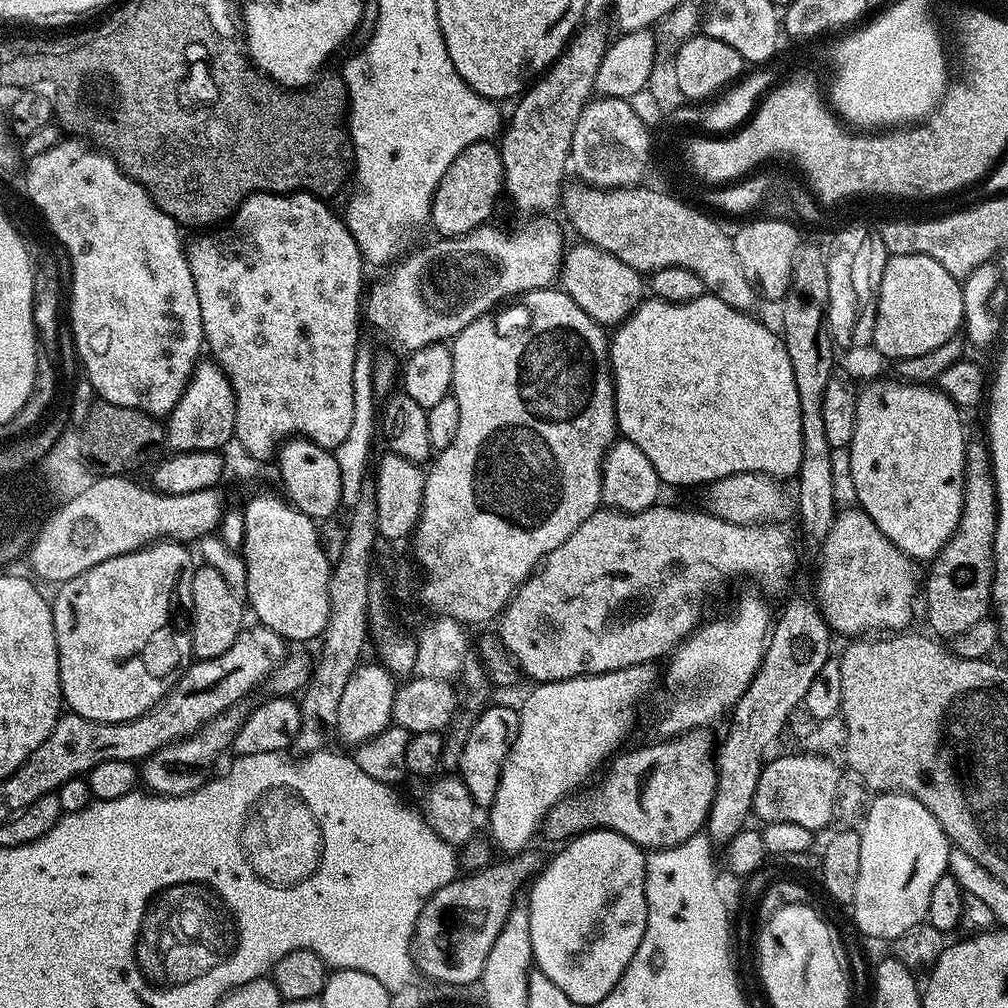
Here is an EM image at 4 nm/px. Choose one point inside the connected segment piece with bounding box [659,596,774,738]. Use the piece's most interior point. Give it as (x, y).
(709, 671)

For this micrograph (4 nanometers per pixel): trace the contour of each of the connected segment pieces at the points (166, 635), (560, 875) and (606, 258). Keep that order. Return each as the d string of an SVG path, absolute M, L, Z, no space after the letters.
M162 540L137 552L110 558L59 585L60 593L51 605L60 663L60 694L75 715L107 724L126 722L151 712L172 691L178 673L192 656L191 639L172 629L172 587L176 584L176 567L188 560L184 548L187 547L183 543Z
M597 828L590 832L582 832L579 836L571 837L561 848L564 849L549 864L547 861L539 869L538 875L531 881L531 884L533 883L532 893L526 897L528 914L530 916L532 959L538 971L546 974L546 978L550 978L550 982L554 982L554 986L558 986L558 990L562 990L562 994L570 997L577 1006L584 1006L584 1004L594 1006L602 998L606 998L606 994L610 994L610 990L614 990L614 986L622 978L630 958L634 958L634 954L642 942L642 934L646 934L646 918L648 917L648 903L646 902L646 852L645 849L640 848L634 842L630 842L630 838L626 838L617 832L611 832L608 828Z
M584 241L576 242L565 251L558 277L561 289L571 300L590 315L597 324L612 328L627 320L643 301L644 280L641 273L624 262Z

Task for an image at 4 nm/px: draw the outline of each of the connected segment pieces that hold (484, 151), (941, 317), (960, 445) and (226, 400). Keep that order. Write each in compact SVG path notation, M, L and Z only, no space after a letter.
M487 140L466 146L450 163L432 196L431 226L433 224L440 231L441 237L455 238L487 225L496 208L496 199L502 196L503 188L503 164L499 147Z
M926 254L889 255L882 270L871 343L884 358L895 362L918 354L930 354L930 350L938 350L938 346L957 339L963 323L961 281L950 274L942 262L934 262L934 258Z
M895 378L871 379L859 389L856 397L856 425L854 426L854 438L848 443L846 455L848 455L848 472L852 475L852 484L856 487L855 503L863 508L864 513L875 522L882 534L890 538L896 546L917 562L931 562L940 555L944 549L944 543L954 534L958 522L962 518L964 506L964 471L966 470L966 435L964 436L964 424L960 421L961 409L955 401L928 382L913 382L911 380L898 380Z
M201 359L192 371L182 398L166 417L167 447L172 447L177 453L224 450L228 443L233 443L236 434L235 417L236 395L226 374L217 366L215 360Z

